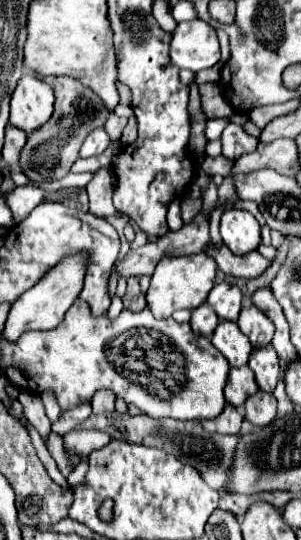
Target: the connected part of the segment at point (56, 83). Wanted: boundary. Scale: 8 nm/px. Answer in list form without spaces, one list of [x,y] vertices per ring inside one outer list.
[[[46,76],[42,80],[54,88],[56,104],[50,120],[28,136],[20,152],[20,170],[28,176],[30,182],[54,182],[64,178],[70,172],[72,164],[78,160],[80,146],[88,136],[88,132],[92,128],[104,126],[108,116],[108,110],[100,104],[100,98],[90,88],[78,86],[76,80],[54,76]]]

